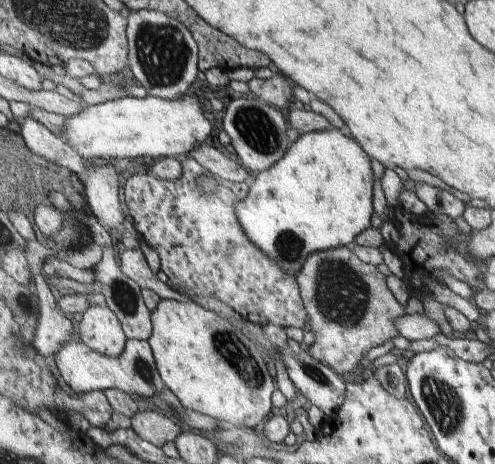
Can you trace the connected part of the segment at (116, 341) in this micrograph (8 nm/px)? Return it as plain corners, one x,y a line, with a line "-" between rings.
89,306
77,329
78,339
90,349
92,356
121,357
126,350
129,339
110,307

